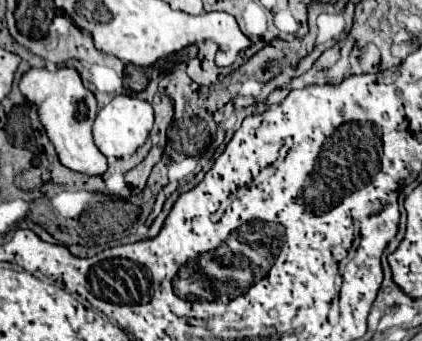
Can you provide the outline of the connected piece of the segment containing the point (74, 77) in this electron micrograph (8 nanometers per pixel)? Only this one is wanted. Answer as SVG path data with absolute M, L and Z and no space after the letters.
M70 66L56 70L30 68L20 80L20 90L30 102L38 106L38 114L42 114L42 124L46 126L46 134L50 134L50 140L58 150L60 162L76 172L102 176L108 168L106 156L96 148L92 140L92 122L96 118L98 106L94 94L82 84L78 70Z

